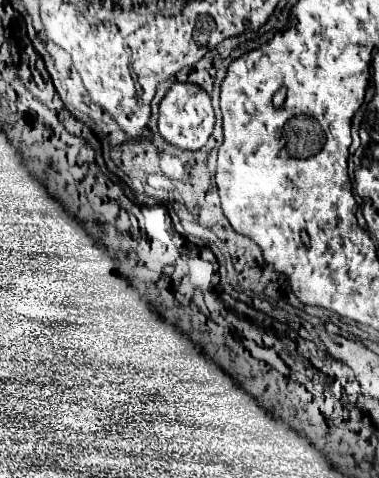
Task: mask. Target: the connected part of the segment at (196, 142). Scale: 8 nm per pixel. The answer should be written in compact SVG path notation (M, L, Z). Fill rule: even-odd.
M175 83L159 103L159 133L179 149L197 151L201 149L215 125L215 113L211 107L211 97L205 89L193 83Z

